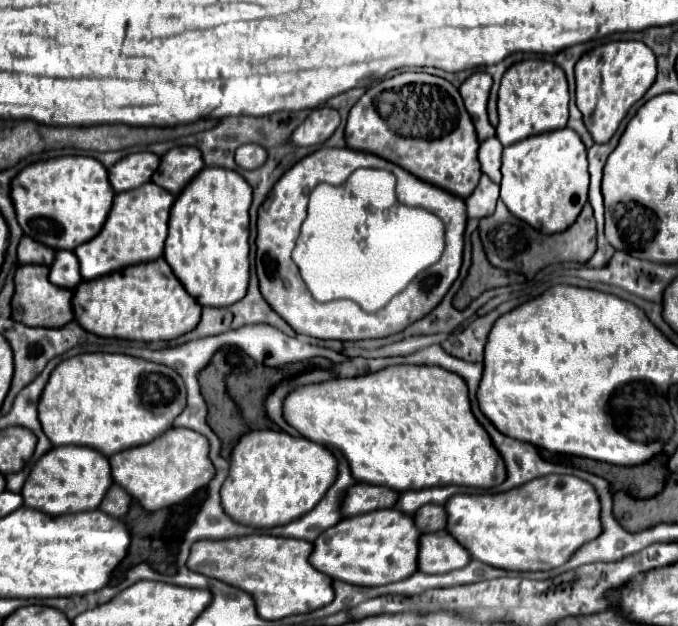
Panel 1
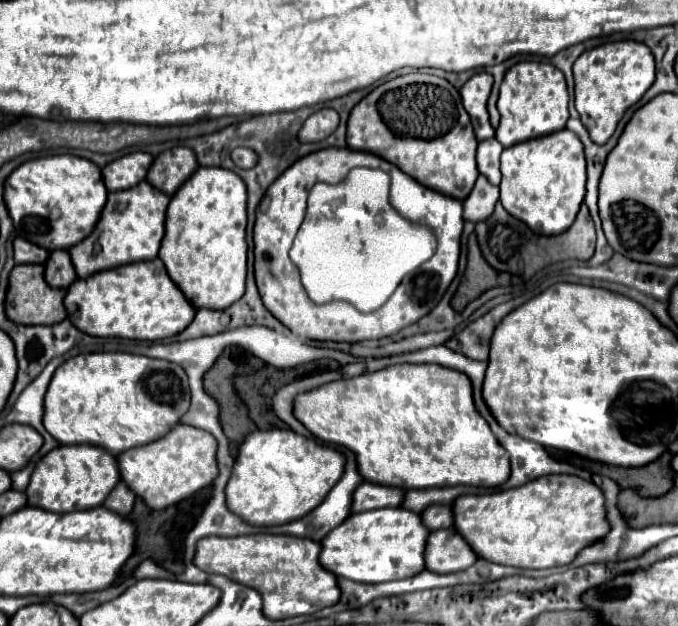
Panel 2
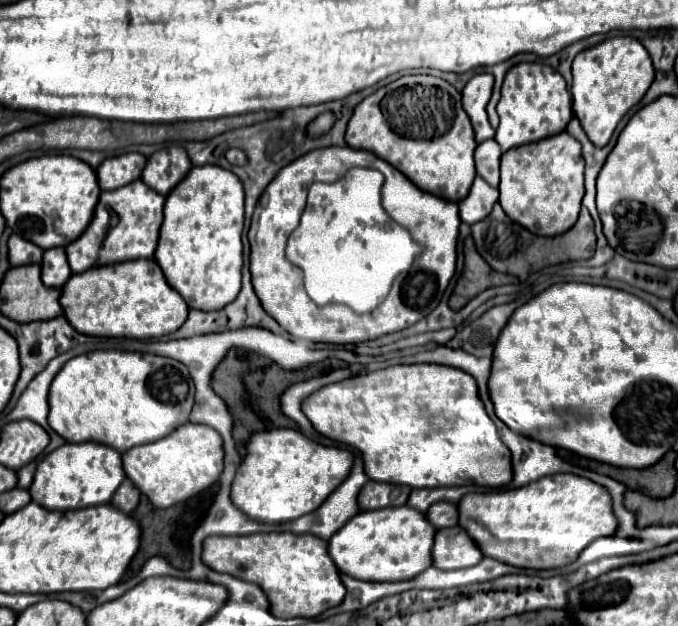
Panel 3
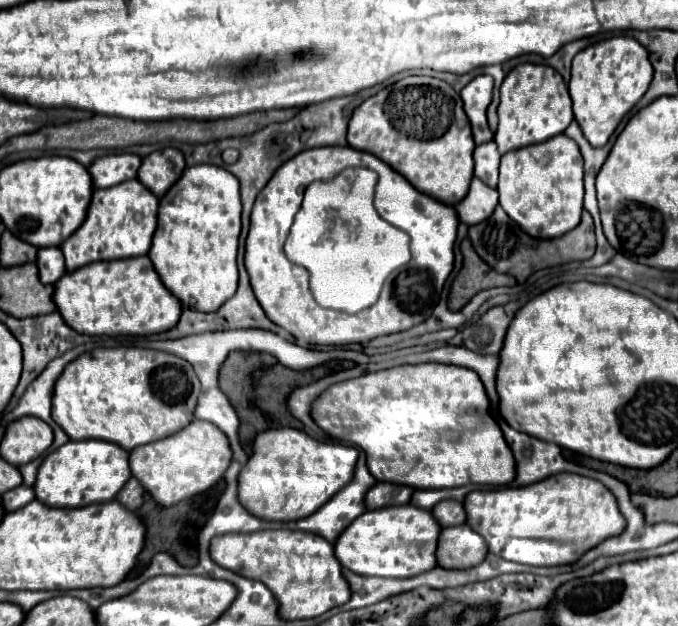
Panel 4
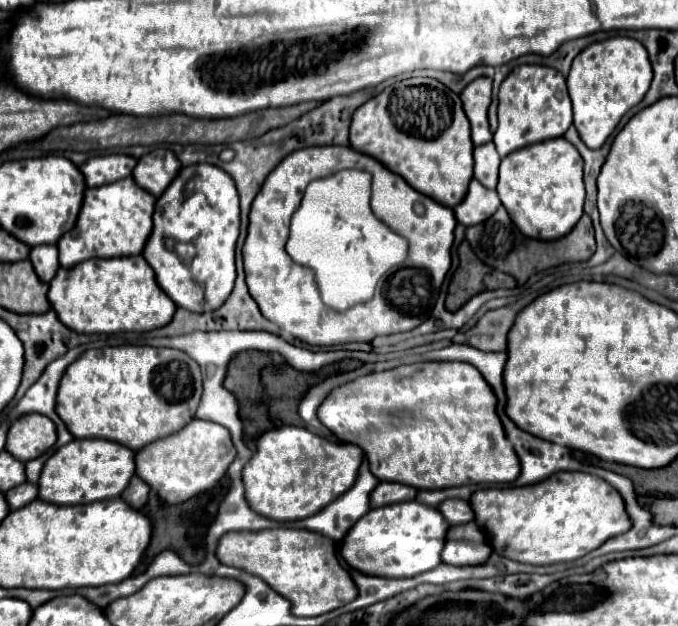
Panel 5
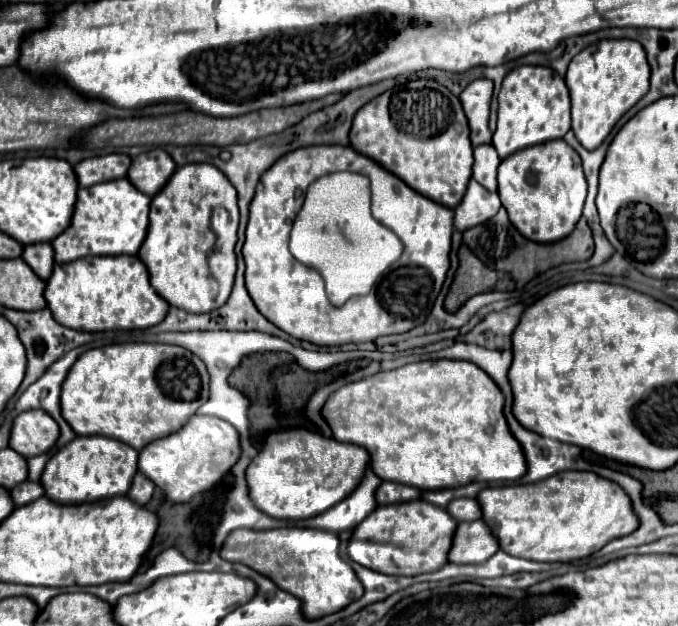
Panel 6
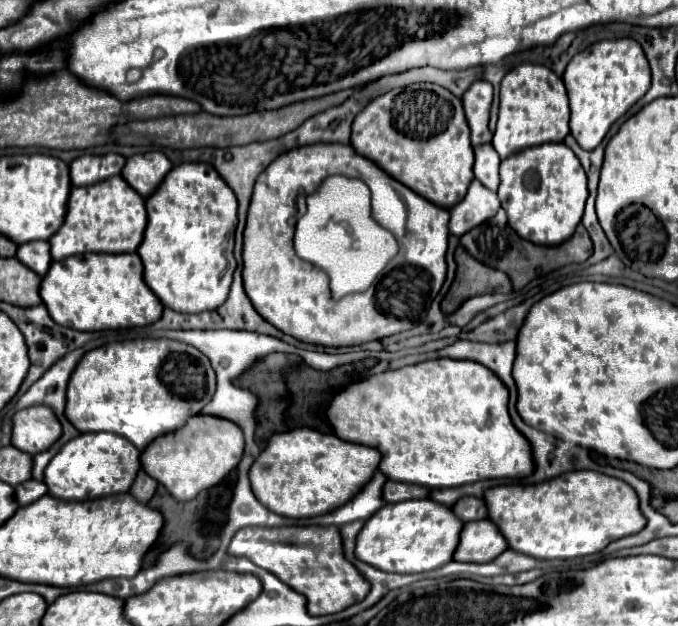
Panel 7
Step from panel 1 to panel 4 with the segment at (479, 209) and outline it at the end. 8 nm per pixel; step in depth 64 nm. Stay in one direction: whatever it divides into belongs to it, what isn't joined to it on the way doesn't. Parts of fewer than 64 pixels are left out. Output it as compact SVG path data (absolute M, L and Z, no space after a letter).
M472 178L470 192L460 204L456 204L456 214L460 222L472 226L492 216L496 206L498 206L498 192L494 188L488 188L482 180Z

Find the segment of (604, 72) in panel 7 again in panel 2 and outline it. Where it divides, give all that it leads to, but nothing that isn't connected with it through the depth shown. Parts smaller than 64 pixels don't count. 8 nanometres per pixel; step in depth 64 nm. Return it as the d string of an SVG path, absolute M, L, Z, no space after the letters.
M636 40L596 46L574 62L574 106L594 144L606 144L624 112L634 106L654 82L654 56Z

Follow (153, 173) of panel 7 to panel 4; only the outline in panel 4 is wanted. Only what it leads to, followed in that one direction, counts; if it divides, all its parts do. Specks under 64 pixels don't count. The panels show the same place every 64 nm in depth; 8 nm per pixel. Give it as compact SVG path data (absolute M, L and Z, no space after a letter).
M162 148L146 158L142 158L142 166L138 168L136 178L144 184L154 196L164 196L168 188L180 178L180 172L186 168L184 156L176 148Z

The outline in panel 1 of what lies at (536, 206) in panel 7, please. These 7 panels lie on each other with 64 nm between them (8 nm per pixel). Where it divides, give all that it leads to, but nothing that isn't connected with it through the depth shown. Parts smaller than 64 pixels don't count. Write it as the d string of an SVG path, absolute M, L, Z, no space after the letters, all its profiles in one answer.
M562 128L504 147L500 199L506 208L542 234L564 232L588 202L588 160L580 136Z

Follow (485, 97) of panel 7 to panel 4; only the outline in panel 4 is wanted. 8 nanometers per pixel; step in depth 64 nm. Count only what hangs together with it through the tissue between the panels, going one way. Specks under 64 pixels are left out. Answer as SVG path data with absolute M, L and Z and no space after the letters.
M476 76L460 92L464 100L464 112L472 124L472 136L476 144L484 144L494 138L486 120L486 108L492 100L492 84L494 84L492 76Z

